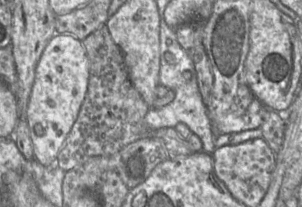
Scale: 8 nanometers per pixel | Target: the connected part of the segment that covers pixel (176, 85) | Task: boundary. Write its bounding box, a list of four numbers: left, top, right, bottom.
[145,16,216,154]

